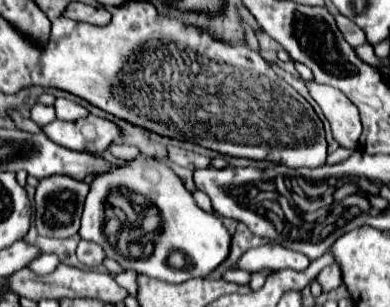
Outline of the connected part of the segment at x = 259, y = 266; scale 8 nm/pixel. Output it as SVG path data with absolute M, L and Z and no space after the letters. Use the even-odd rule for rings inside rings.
M268 243L256 249L248 249L236 263L236 269L244 271L266 271L266 269L294 269L304 271L310 265L310 259L302 253L290 251L278 243Z

